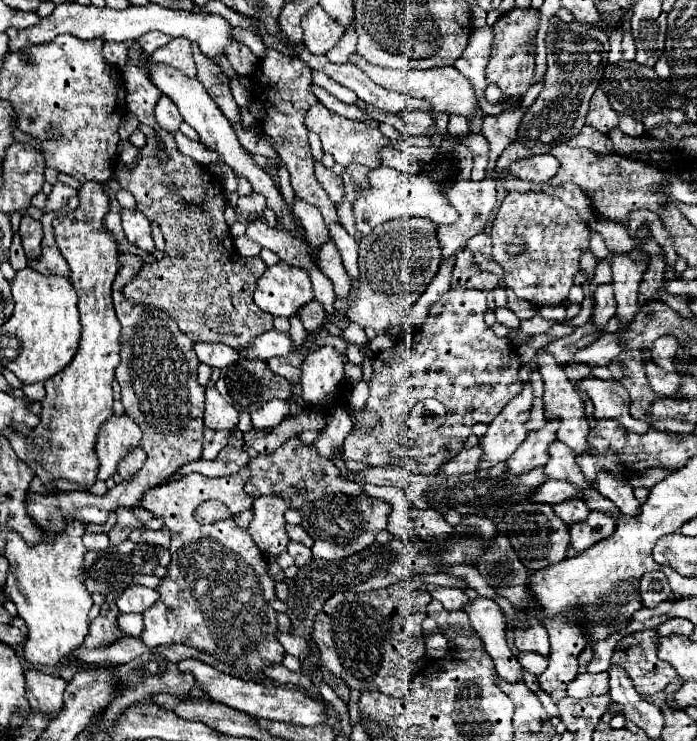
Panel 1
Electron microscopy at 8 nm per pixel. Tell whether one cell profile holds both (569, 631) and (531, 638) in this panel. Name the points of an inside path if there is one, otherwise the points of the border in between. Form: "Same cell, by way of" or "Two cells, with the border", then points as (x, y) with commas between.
Two cells, with the border (539, 617), (541, 624), (544, 624), (544, 627), (546, 627), (549, 633), (550, 654), (548, 658)

